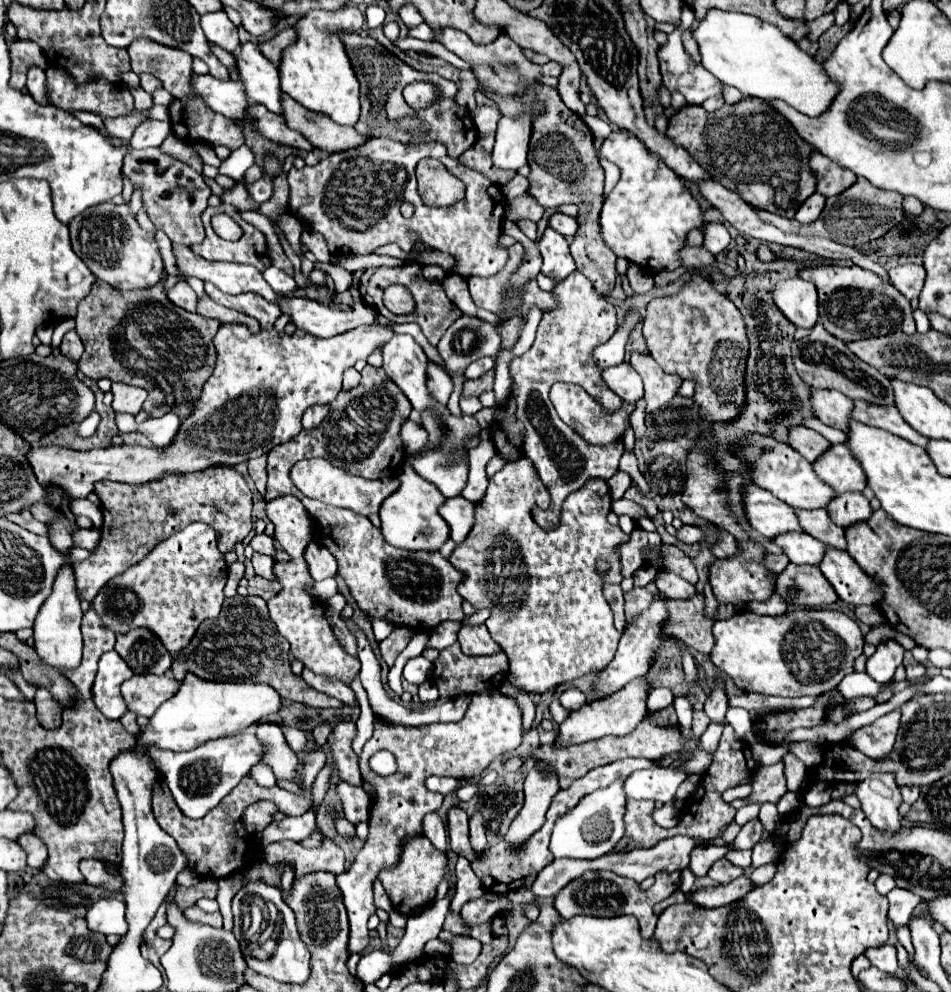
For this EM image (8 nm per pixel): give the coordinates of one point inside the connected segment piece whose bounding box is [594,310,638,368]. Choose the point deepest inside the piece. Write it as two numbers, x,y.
612,353

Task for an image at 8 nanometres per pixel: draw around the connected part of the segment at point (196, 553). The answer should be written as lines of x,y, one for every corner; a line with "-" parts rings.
194,522
160,542
140,564
112,578
90,602
104,628
128,634
132,628
148,628
160,638
172,660
184,662
184,648
204,620
214,620
224,602
228,566
216,546
216,534
208,524

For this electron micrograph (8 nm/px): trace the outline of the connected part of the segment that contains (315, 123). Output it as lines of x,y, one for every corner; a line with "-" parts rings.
284,96
284,118
292,130
304,134
316,148
332,154
332,152
346,152
348,148
358,148
368,140
360,136
352,126
340,126
334,120
328,120
324,114
310,112
296,104
290,96

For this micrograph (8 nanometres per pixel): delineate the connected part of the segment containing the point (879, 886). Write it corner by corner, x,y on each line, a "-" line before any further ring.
880,874
878,880
876,880
876,890
878,890
880,894
888,894
892,888
896,888
896,880
894,880
892,876

